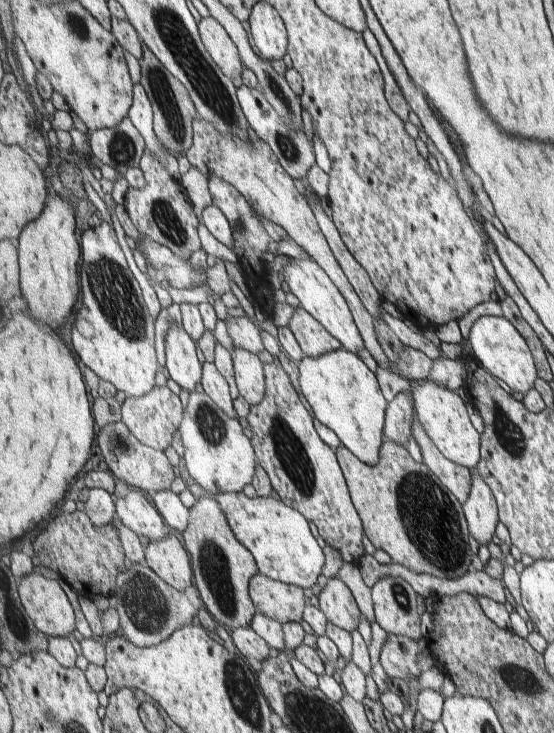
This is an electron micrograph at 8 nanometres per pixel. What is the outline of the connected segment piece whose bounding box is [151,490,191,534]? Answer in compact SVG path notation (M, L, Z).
M161 491L151 495L151 500L160 511L161 516L165 519L173 530L178 530L179 533L185 532L189 526L191 513L190 508L187 508L181 498L177 494L169 491Z

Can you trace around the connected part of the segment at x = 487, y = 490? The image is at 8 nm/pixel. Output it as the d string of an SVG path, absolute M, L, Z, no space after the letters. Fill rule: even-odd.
M473 469L472 489L466 500L464 511L470 526L470 532L478 544L487 544L495 536L495 528L499 526L500 510L498 500L489 483Z

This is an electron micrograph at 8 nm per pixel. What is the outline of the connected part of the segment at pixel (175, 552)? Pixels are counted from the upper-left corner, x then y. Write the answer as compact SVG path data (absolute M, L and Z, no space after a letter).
M175 536L150 541L146 548L146 562L178 591L183 592L195 584L192 558Z

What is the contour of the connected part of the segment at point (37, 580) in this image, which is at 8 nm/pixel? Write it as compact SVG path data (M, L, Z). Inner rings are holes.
M35 572L17 582L26 613L40 631L49 637L66 637L75 632L75 610L59 582Z

